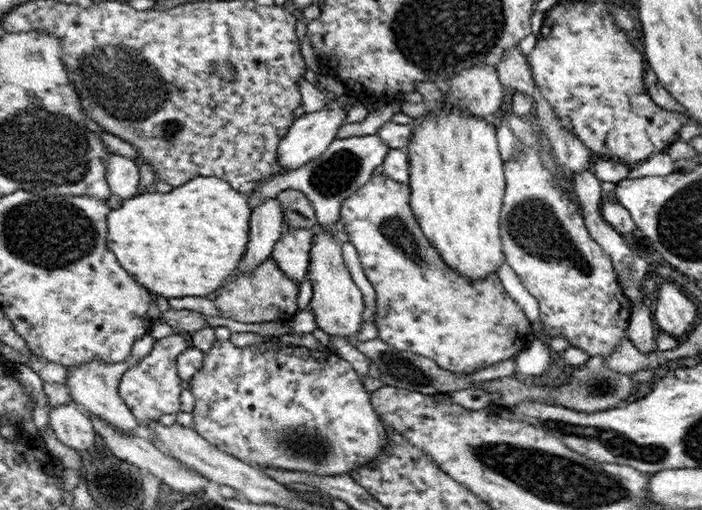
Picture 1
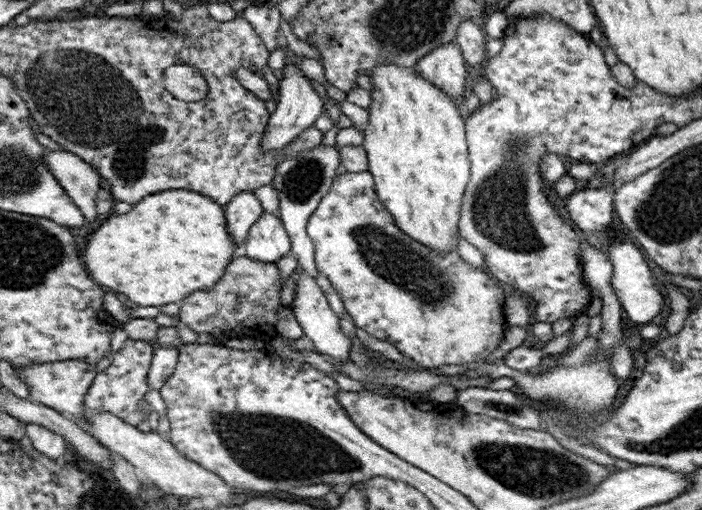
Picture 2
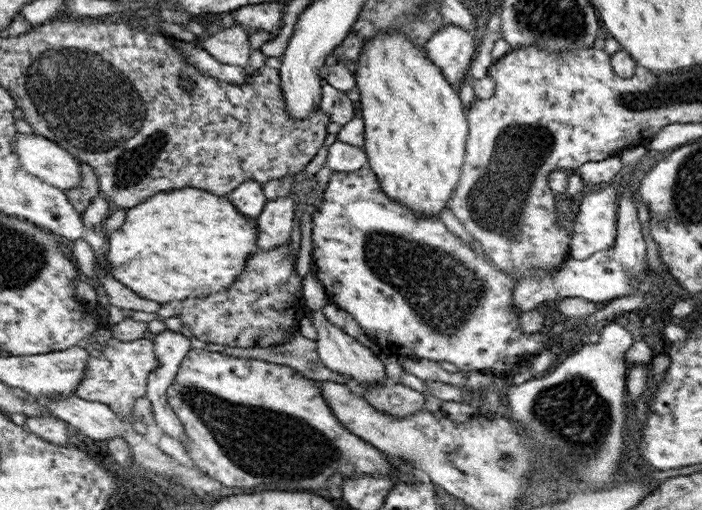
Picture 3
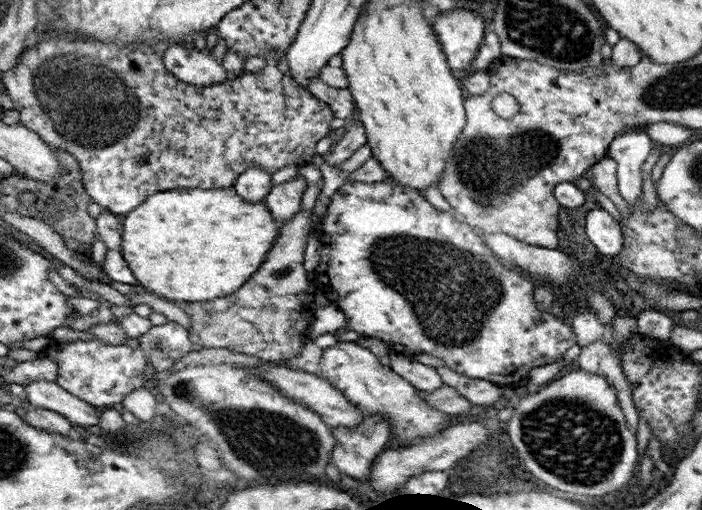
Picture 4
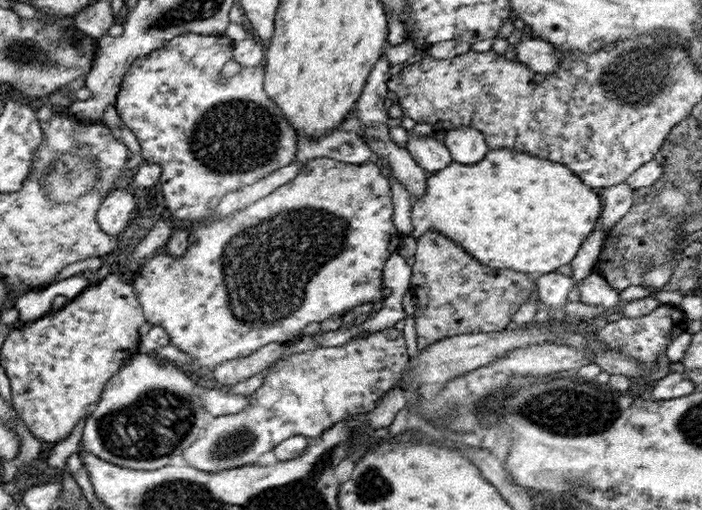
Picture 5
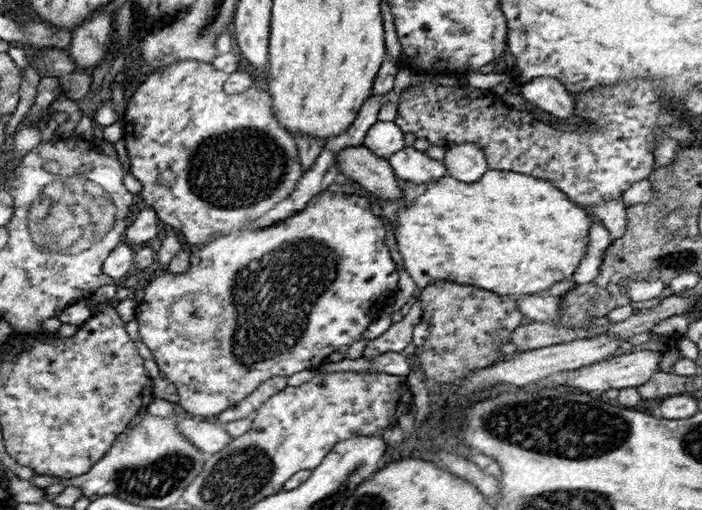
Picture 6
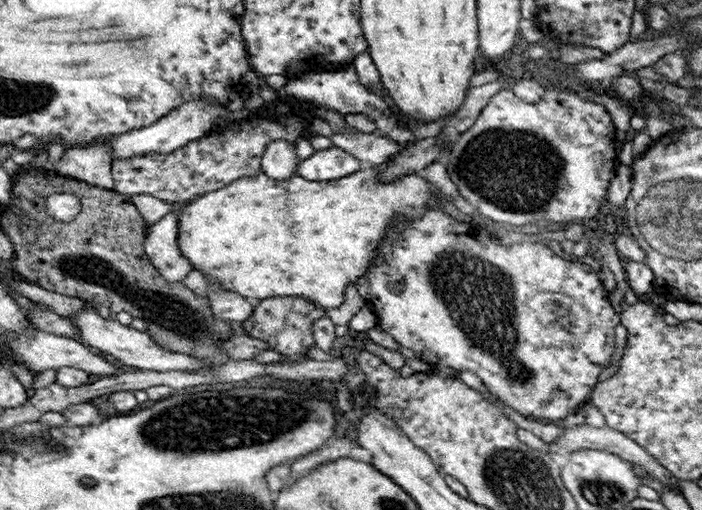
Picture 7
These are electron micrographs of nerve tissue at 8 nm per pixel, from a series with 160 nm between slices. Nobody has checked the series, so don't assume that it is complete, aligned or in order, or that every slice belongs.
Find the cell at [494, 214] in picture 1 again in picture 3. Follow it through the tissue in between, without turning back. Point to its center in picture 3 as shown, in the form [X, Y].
[415, 128]

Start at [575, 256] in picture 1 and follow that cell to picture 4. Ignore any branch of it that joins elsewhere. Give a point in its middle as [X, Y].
[502, 175]

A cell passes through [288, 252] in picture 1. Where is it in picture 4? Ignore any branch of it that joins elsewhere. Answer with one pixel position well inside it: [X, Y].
[284, 201]

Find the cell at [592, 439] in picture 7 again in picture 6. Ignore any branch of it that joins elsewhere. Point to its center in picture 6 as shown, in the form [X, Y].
[209, 438]

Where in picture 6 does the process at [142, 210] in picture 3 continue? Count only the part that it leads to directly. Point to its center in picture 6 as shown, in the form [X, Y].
[507, 233]

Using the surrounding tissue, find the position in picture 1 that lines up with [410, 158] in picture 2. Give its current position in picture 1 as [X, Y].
[446, 159]

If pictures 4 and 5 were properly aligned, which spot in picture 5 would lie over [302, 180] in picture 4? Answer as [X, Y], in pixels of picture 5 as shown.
[423, 153]

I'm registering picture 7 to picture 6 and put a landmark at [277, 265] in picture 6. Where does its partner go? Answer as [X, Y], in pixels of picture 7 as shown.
[474, 269]

